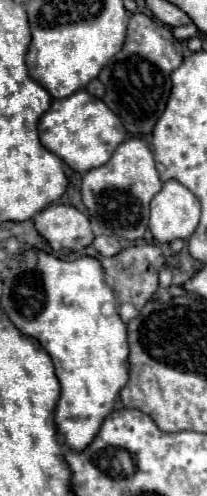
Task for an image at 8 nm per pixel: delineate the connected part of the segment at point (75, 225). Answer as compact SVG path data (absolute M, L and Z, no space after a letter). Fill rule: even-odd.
M52 204L34 216L38 234L56 254L74 254L92 244L90 220L72 206Z

